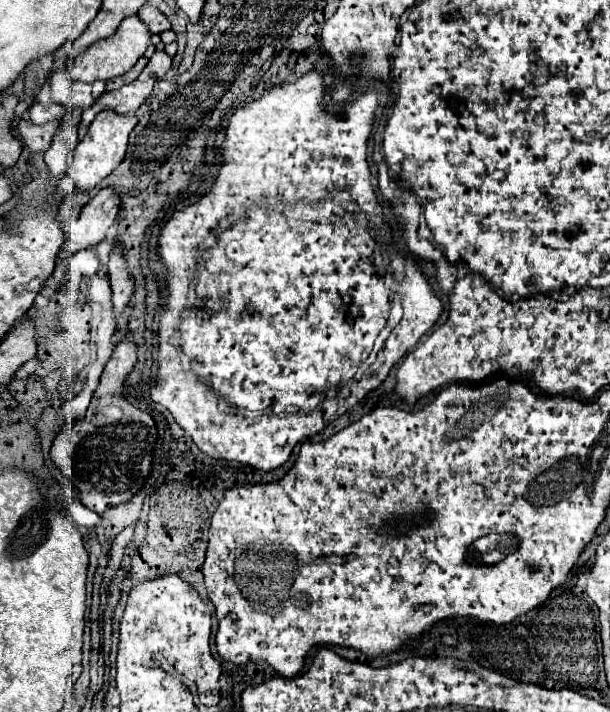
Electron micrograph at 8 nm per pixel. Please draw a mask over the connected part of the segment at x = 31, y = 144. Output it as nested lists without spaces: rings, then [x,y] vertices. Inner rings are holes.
[[[20,120],[18,124],[18,130],[20,130],[20,136],[24,138],[26,146],[32,150],[32,152],[46,152],[50,142],[52,142],[52,136],[58,128],[58,122],[54,120],[52,124],[32,124],[30,120]]]

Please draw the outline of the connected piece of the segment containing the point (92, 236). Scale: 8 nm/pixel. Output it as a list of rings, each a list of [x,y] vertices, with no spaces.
[[[112,188],[100,190],[84,208],[74,226],[66,236],[66,248],[70,252],[96,246],[110,232],[120,212],[120,198]]]

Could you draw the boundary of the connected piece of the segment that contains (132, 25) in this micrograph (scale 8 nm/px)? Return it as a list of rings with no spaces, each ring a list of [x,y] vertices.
[[[138,16],[124,18],[114,36],[98,40],[96,44],[92,44],[92,48],[88,48],[88,52],[84,52],[72,60],[72,64],[68,66],[72,78],[80,80],[80,82],[94,82],[94,80],[110,80],[114,76],[122,76],[146,52],[146,48],[150,46],[150,36],[152,34],[150,34],[148,26]]]

